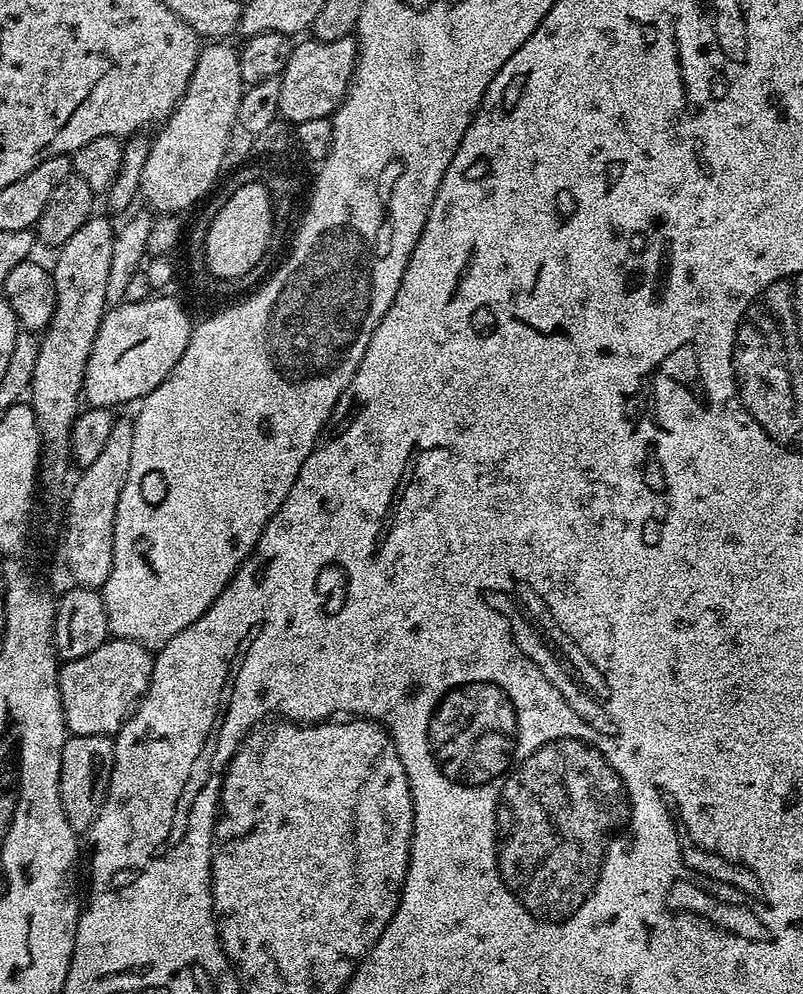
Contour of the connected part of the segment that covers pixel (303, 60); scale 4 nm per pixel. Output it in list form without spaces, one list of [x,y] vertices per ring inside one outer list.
[[[352,36],[338,38],[338,42],[322,42],[315,38],[304,38],[295,45],[290,54],[290,62],[286,62],[286,70],[279,77],[282,86],[282,98],[278,101],[280,116],[288,119],[292,126],[297,126],[310,119],[329,118],[336,111],[338,105],[344,101],[348,92],[348,83],[352,80],[352,72],[356,69],[356,49],[358,47]]]

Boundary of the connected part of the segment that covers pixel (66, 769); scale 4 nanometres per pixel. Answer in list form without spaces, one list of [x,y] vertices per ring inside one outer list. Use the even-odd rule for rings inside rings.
[[[69,735],[62,746],[62,766],[60,767],[60,797],[62,810],[66,814],[66,822],[78,833],[87,833],[92,827],[94,818],[98,818],[100,808],[104,804],[104,796],[108,793],[110,774],[114,766],[114,750],[116,745],[112,736]]]

